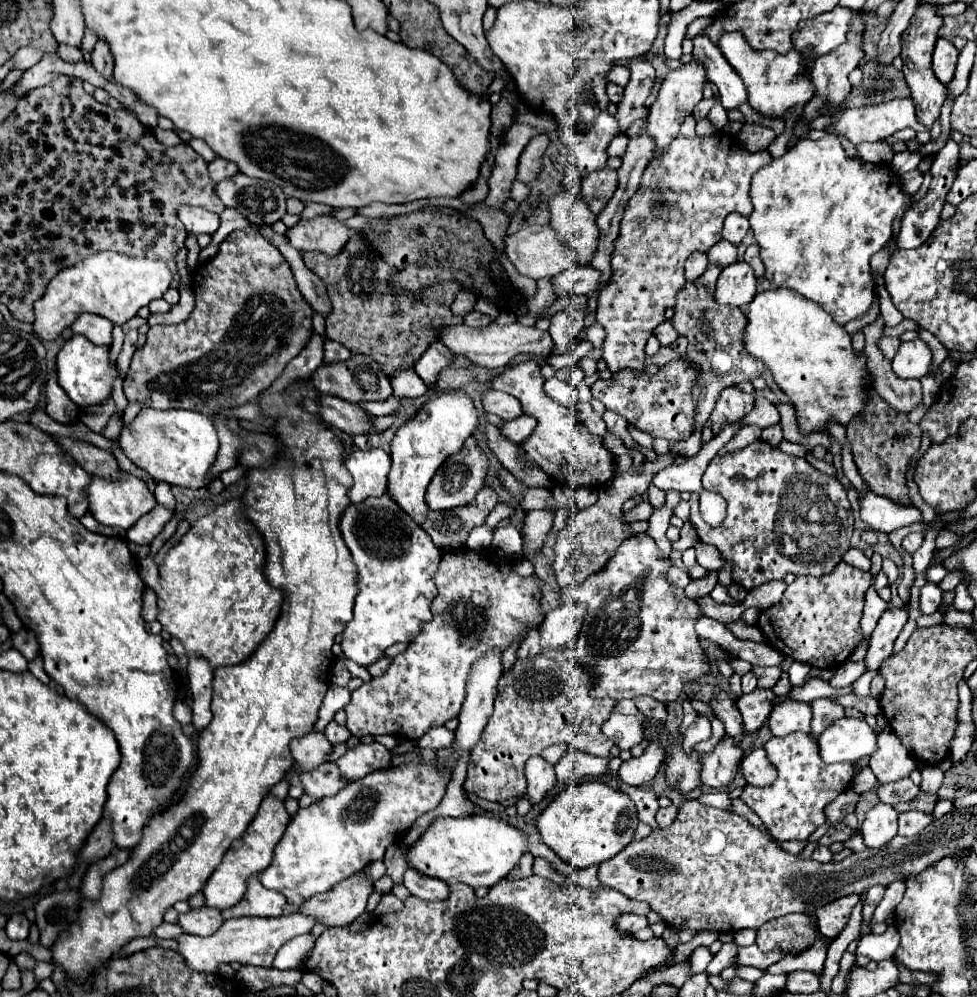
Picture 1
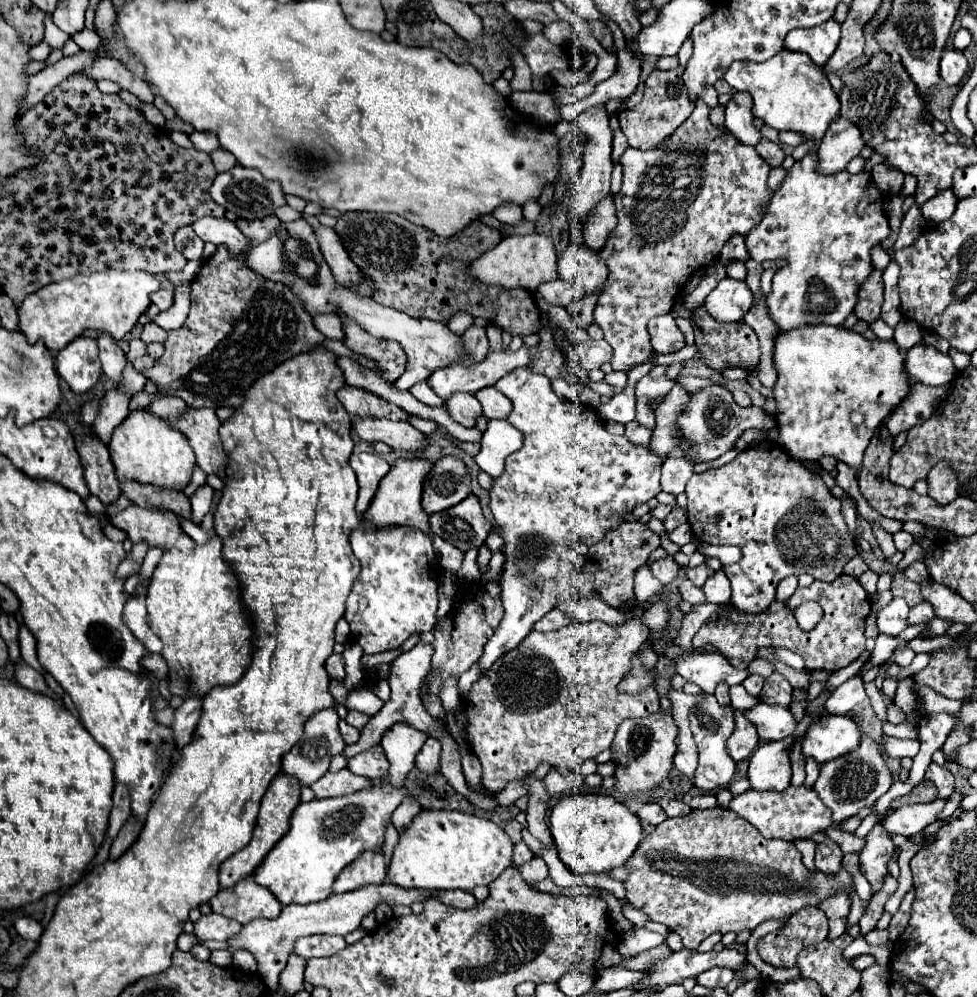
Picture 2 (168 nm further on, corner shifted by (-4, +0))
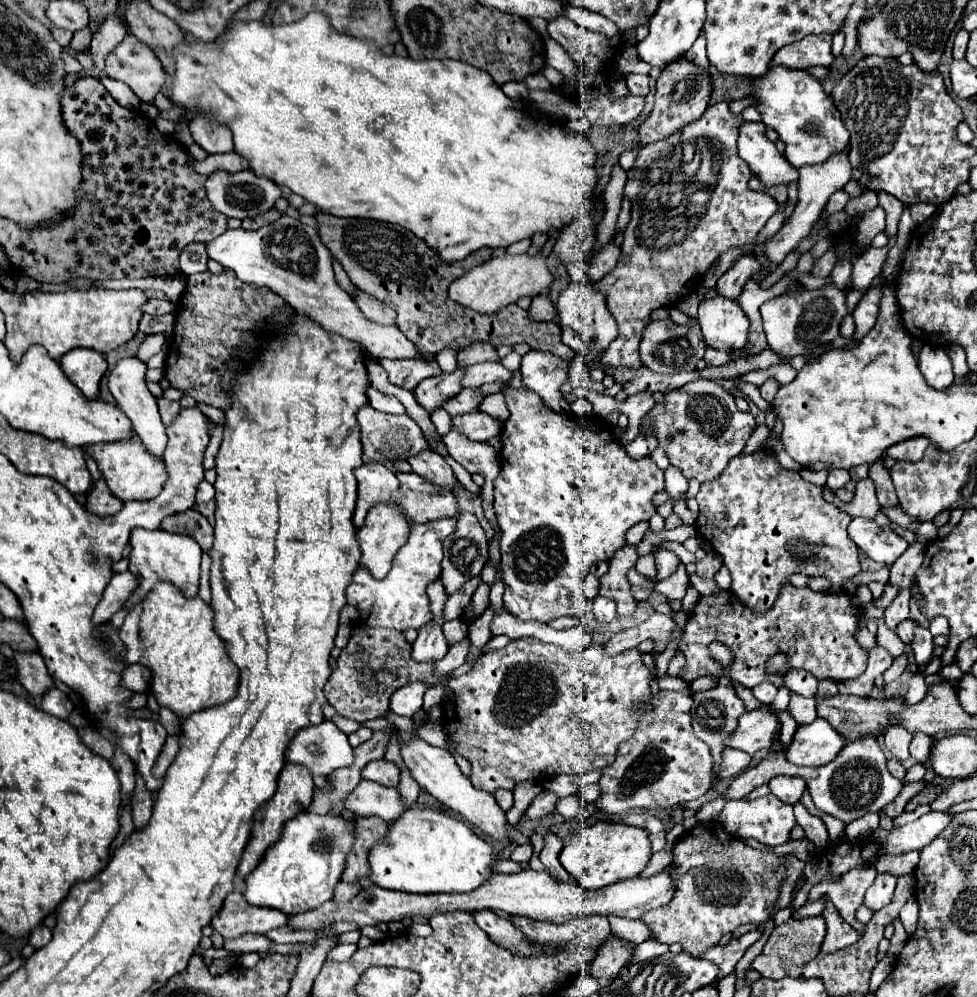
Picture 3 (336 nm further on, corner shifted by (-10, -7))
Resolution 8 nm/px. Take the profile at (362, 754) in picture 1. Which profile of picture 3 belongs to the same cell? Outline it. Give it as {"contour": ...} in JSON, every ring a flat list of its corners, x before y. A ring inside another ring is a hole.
{"contour":[[385,758,367,764,363,768,361,776,365,780,373,780,373,782,383,784,383,786,397,786,399,784,399,768,393,762,387,762]]}

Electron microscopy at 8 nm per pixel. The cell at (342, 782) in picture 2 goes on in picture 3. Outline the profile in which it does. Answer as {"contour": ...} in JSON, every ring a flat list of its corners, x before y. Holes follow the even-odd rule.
{"contour":[[361,780,345,798,345,808,355,816,379,816,385,822,401,816,403,806,397,788]]}

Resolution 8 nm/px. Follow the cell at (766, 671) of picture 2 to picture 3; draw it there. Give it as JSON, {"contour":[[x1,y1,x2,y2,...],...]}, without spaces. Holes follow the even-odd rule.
{"contour":[[793,669,784,676,785,686,799,695,812,698,816,695,818,681,805,670]]}

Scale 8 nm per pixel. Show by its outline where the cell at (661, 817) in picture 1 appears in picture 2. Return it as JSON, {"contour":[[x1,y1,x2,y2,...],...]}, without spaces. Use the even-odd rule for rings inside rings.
{"contour":[[645,803,637,811,637,815,639,815,641,821,651,823,651,825,659,825,659,823,663,823,667,819,667,815,665,815,665,811,663,811,663,807,659,803]]}

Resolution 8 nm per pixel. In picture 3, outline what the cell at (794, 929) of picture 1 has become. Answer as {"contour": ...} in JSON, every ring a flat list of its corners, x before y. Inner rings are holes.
{"contour":[[821,916,803,918,803,920,787,920,785,924,773,928,767,944,763,946,763,952,753,960,751,966,763,978,773,978,773,980,781,980,787,976,799,978,803,972,803,966,819,954,819,948,825,940,825,934,827,934,827,926]]}

